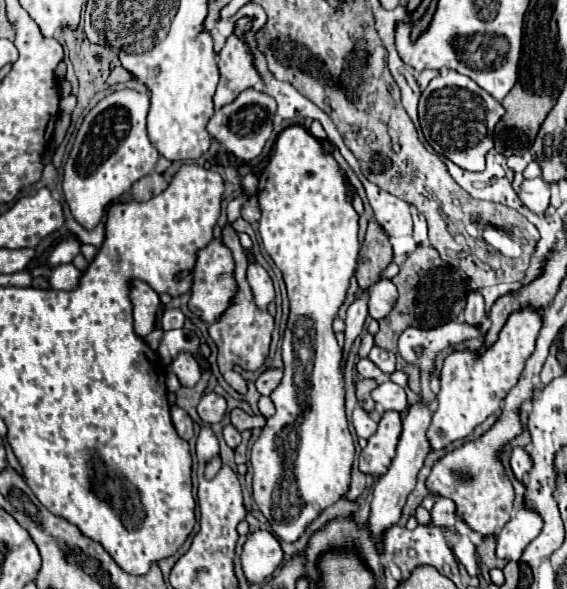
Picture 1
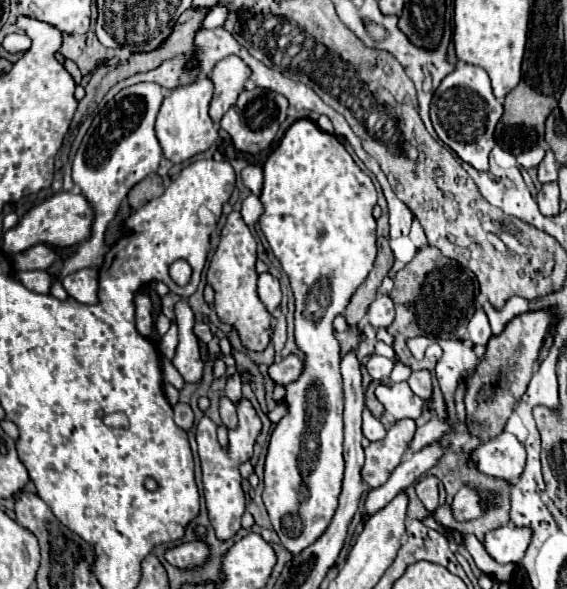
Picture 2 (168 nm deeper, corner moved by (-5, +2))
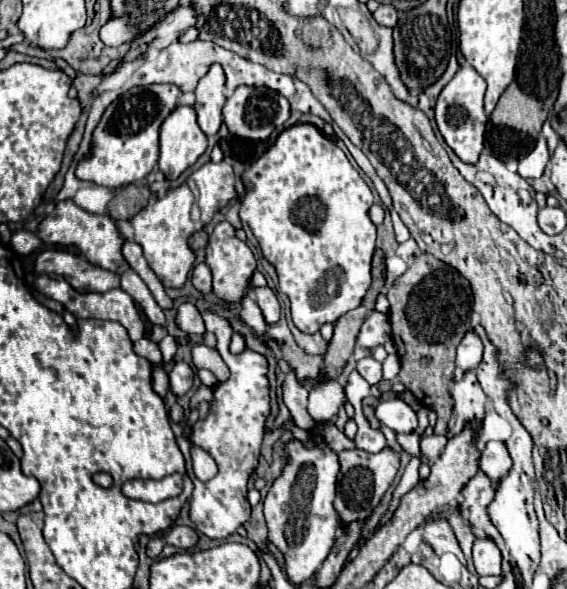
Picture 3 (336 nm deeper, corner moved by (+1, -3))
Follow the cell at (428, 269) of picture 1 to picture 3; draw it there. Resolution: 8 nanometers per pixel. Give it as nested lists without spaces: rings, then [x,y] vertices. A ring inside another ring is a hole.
[[[422,254],[388,290],[392,340],[398,348],[402,372],[398,380],[410,390],[424,406],[432,408],[438,416],[434,426],[436,434],[446,434],[446,424],[452,414],[452,398],[448,386],[454,380],[456,346],[470,328],[472,290],[470,282],[452,266],[440,262],[432,254]],[[422,358],[430,362],[424,366]]]

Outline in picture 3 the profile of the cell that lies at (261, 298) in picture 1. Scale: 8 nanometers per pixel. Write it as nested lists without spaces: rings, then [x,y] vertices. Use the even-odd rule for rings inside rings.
[[[266,286],[266,288],[256,288],[254,294],[256,294],[256,302],[258,302],[266,322],[276,324],[280,320],[280,304],[278,304],[274,292]]]

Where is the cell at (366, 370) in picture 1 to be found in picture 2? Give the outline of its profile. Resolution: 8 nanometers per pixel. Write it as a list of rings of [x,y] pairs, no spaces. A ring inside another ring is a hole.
[[[372,355],[370,361],[366,363],[366,369],[370,373],[372,379],[378,379],[378,381],[386,381],[390,377],[390,371],[392,371],[394,363],[386,357],[378,357],[378,355]]]

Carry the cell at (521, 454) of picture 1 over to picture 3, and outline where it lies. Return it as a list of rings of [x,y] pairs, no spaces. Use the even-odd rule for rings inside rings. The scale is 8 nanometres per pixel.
[[[488,442],[486,444],[486,448],[482,452],[480,468],[492,480],[500,480],[502,476],[508,474],[508,470],[512,468],[512,458],[510,458],[504,442]]]

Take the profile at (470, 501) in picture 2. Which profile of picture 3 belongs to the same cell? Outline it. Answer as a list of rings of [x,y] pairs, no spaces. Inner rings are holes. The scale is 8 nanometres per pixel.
[[[478,470],[478,474],[474,478],[470,478],[470,482],[464,486],[464,506],[470,508],[470,522],[474,528],[482,528],[486,532],[488,538],[492,538],[498,548],[506,554],[506,544],[504,540],[500,538],[500,534],[496,532],[496,528],[492,526],[492,522],[488,520],[488,514],[486,514],[486,508],[488,504],[492,502],[494,498],[494,488],[492,488],[492,482],[490,478]]]

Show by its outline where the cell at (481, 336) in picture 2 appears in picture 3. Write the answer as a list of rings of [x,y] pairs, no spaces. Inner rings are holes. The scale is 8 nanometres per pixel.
[[[470,330],[460,346],[456,348],[456,366],[462,370],[462,372],[468,372],[468,370],[474,370],[478,368],[478,364],[482,362],[482,342],[480,338],[476,336],[474,330]]]

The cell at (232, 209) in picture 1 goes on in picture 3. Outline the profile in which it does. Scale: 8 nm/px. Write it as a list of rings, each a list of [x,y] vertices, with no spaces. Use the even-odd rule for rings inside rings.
[[[220,222],[216,224],[214,232],[210,234],[208,246],[206,246],[206,264],[212,270],[214,276],[214,292],[224,298],[226,302],[238,302],[244,294],[248,294],[248,278],[256,270],[256,260],[252,250],[246,246],[246,242],[238,240],[234,234],[234,228],[230,222]]]

